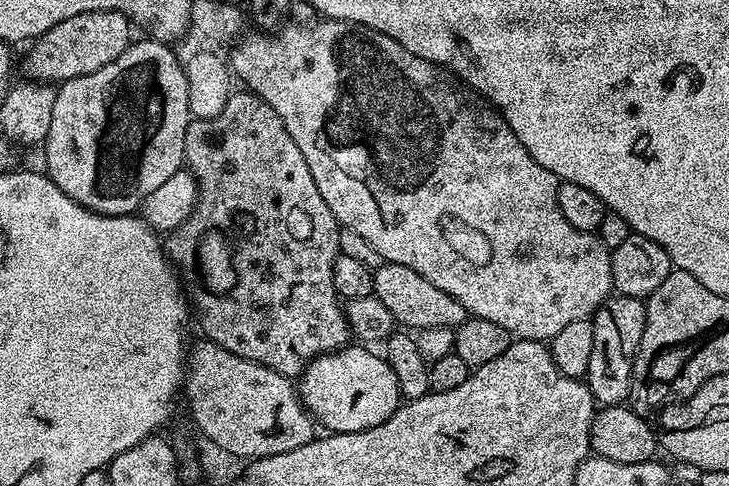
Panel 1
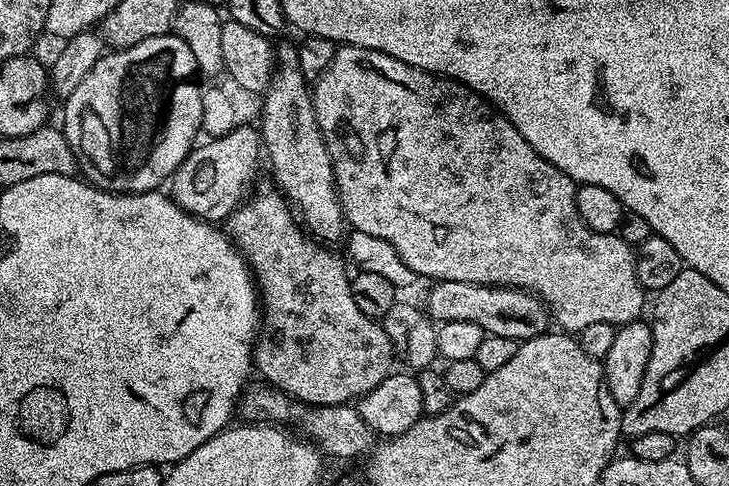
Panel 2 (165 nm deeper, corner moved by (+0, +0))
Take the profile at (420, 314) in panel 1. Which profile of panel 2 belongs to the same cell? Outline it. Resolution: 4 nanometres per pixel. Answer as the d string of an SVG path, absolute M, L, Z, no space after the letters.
M441 280L433 283L428 292L426 311L433 321L474 322L490 336L510 338L523 342L541 336L550 328L548 306L543 304L533 292L524 288L497 288L495 284L475 284L474 282L450 282Z

